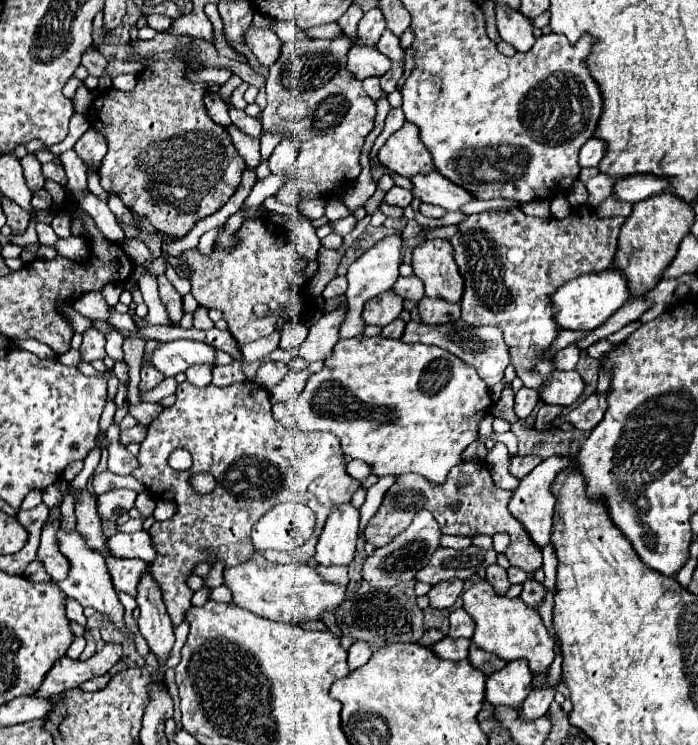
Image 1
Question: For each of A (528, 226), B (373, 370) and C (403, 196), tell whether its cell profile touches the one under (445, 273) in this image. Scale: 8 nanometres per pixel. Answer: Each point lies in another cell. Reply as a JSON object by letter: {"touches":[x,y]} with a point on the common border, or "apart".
{"A":{"touches":[459,269]},"B":"apart","C":"apart"}

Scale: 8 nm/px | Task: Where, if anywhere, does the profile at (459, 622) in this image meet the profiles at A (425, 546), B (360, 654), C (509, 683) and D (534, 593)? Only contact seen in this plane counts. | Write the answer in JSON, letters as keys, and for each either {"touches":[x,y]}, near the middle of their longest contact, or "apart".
{"A":"apart","B":"apart","C":"apart","D":"apart"}

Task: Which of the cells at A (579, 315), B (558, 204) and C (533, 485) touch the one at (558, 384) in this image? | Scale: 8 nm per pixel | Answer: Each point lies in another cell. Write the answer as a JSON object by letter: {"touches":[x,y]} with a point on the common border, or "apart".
{"A":"apart","B":"apart","C":"apart"}

